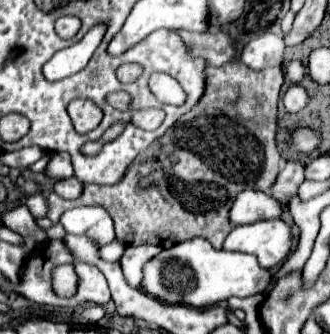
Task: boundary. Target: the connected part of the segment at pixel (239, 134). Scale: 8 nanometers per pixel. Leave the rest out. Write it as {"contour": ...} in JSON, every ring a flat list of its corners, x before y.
{"contour":[[241,60,221,68,209,66,203,100,181,116,163,138,157,138,149,150,137,156,119,184,85,184,85,192,75,202,49,194,47,216,57,222,61,214,73,206,103,206,115,222,117,240,127,246,157,244,169,248,199,236,219,250,231,232,227,212,235,196,243,190,265,192,277,178,281,156,275,146,275,134,279,88,283,80,279,66,259,72,251,70]]}

